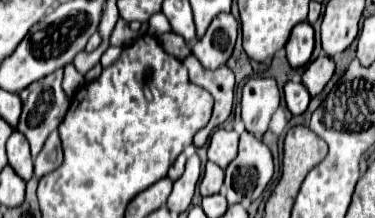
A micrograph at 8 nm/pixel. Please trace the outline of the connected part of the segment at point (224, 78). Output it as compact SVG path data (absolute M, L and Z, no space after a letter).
M188 56L184 60L184 66L186 66L188 74L190 74L190 80L194 84L202 86L204 90L208 90L214 96L212 118L194 136L194 146L200 148L200 146L206 144L206 140L214 132L214 128L220 126L230 116L232 106L234 106L234 84L236 82L234 82L234 74L232 74L232 70L228 66L220 66L216 70L208 70L194 56Z

